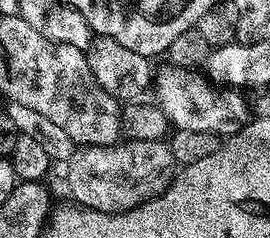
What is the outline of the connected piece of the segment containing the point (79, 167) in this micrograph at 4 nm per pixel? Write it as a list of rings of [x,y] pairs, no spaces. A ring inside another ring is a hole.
[[[130,141],[113,147],[84,147],[66,160],[67,187],[76,204],[116,215],[133,209],[165,190],[177,174],[177,164],[166,142]]]

